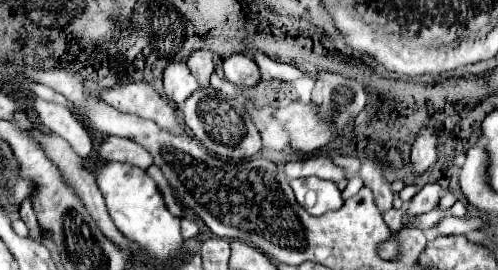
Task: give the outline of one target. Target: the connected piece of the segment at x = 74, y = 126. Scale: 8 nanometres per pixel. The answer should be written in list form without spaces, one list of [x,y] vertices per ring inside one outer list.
[[[37,98],[35,100],[35,110],[39,112],[41,124],[47,130],[63,136],[75,148],[75,152],[79,156],[83,156],[83,158],[91,156],[91,152],[93,152],[91,134],[73,118],[73,114],[67,108]]]

